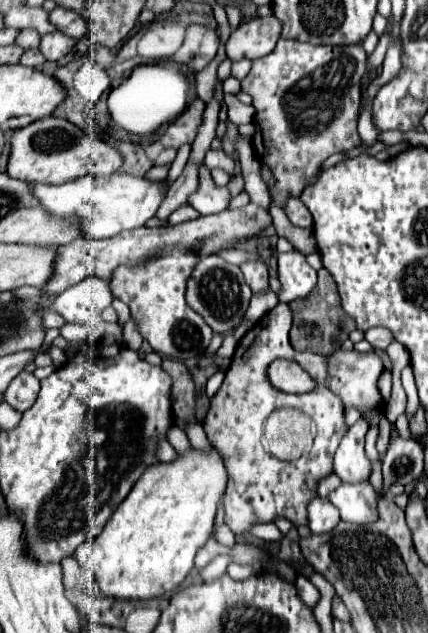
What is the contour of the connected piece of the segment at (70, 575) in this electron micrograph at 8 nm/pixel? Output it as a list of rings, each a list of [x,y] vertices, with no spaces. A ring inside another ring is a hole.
[[[64,557],[60,561],[60,565],[62,565],[62,571],[64,571],[64,585],[70,591],[74,587],[76,575],[78,575],[78,561],[74,557]]]

